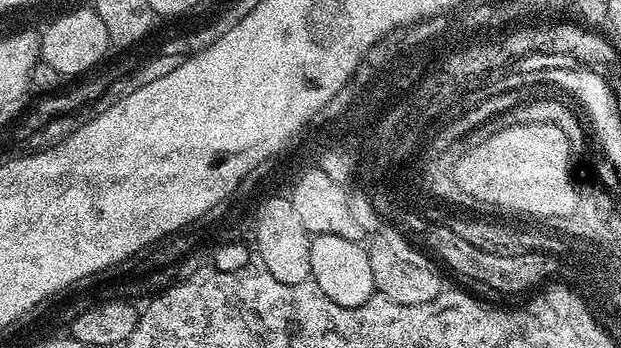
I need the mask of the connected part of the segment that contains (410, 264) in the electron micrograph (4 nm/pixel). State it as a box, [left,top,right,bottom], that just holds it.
[366,229,442,303]

